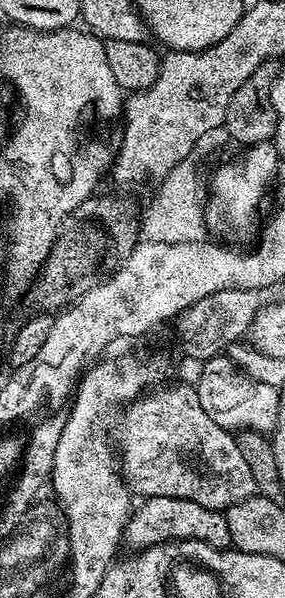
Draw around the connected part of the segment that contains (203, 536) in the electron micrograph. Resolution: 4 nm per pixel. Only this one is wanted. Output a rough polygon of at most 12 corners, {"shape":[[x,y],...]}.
{"shape":[[157,496],[123,530],[131,552],[167,542],[231,546],[224,511]]}

